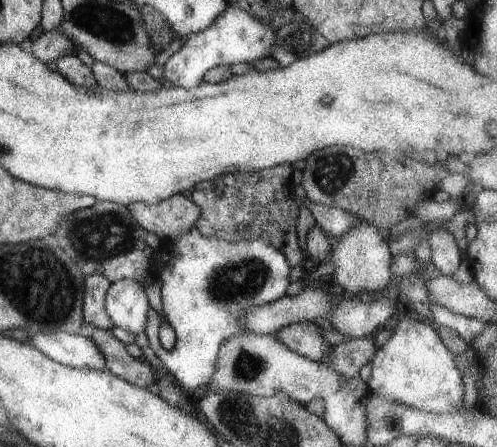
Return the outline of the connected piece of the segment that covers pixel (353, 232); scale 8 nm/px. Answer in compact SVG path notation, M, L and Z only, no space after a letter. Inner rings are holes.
M361 220L341 236L334 250L331 250L328 260L336 268L334 273L336 285L351 297L358 296L362 292L380 292L386 289L392 276L389 269L392 257L389 242L383 239L381 232L374 225Z

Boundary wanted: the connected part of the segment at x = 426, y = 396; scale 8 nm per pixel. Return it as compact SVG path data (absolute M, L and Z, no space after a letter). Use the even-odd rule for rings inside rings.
M404 318L394 321L390 339L374 353L367 389L370 396L402 403L427 413L451 413L463 408L462 372L436 333L433 323Z

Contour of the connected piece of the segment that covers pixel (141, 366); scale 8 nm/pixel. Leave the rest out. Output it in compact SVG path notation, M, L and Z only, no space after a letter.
M84 322L79 334L96 343L105 356L108 370L114 376L145 389L156 380L154 368L143 358L132 357L126 351L126 345L116 339L111 331L103 331L93 324Z

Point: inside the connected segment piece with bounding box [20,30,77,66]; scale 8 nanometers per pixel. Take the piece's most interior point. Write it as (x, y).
(49, 46)

